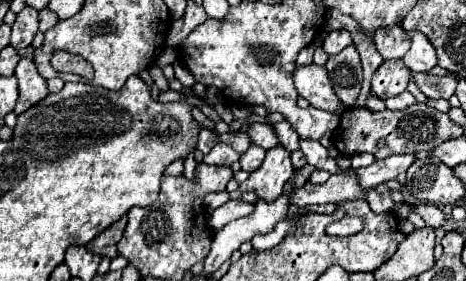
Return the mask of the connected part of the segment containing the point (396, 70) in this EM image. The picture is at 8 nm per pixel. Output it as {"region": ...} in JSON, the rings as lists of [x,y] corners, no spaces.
{"region":[[[401,59],[383,61],[383,65],[373,75],[371,93],[385,101],[389,97],[403,93],[407,89],[409,81],[411,81],[411,71],[403,65]]]}

